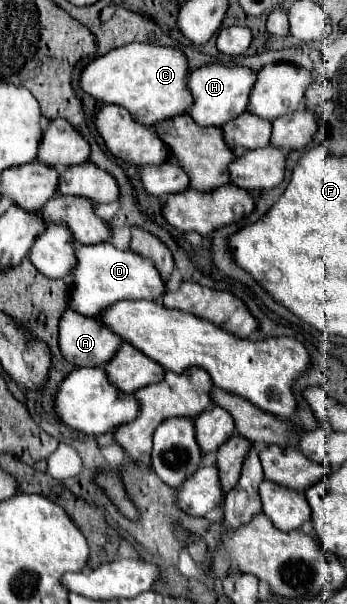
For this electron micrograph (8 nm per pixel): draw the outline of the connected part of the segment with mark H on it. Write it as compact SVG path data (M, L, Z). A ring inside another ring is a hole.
M220 63L204 65L192 71L188 77L188 89L190 89L190 95L194 97L194 103L186 115L192 117L196 125L222 127L226 121L246 111L248 95L250 95L254 81L256 81L256 71L246 69L246 67L224 67Z

